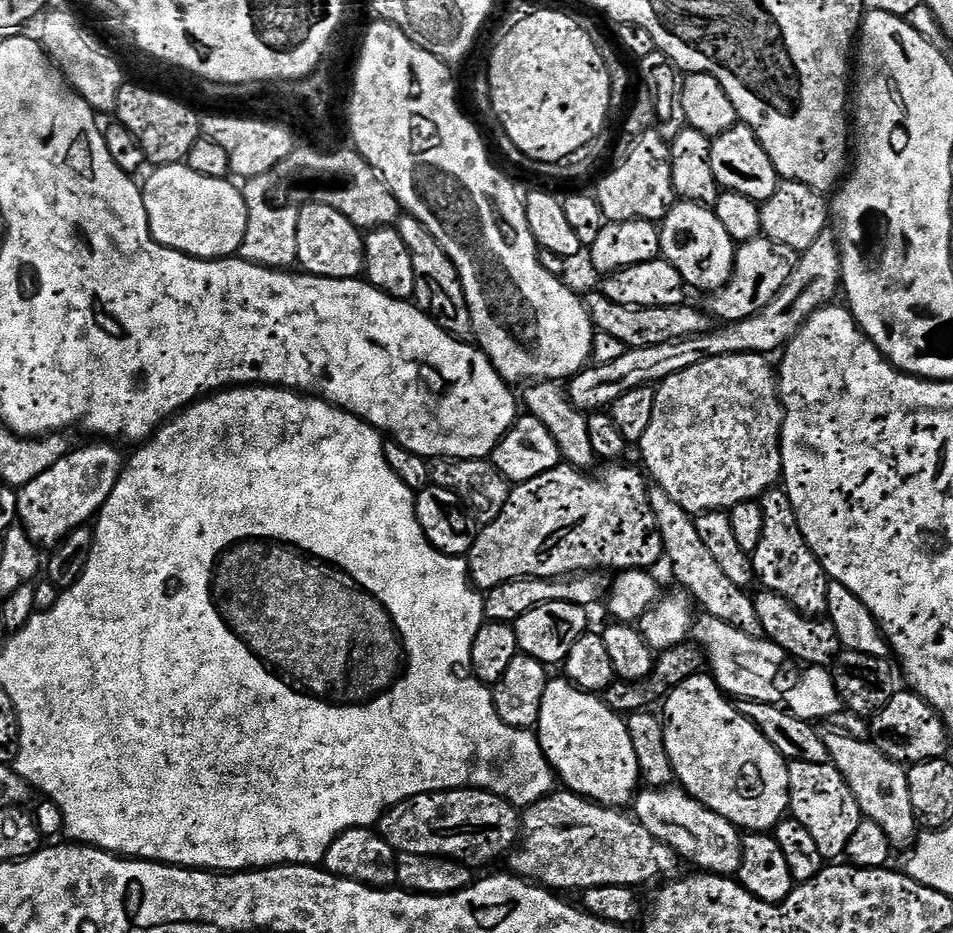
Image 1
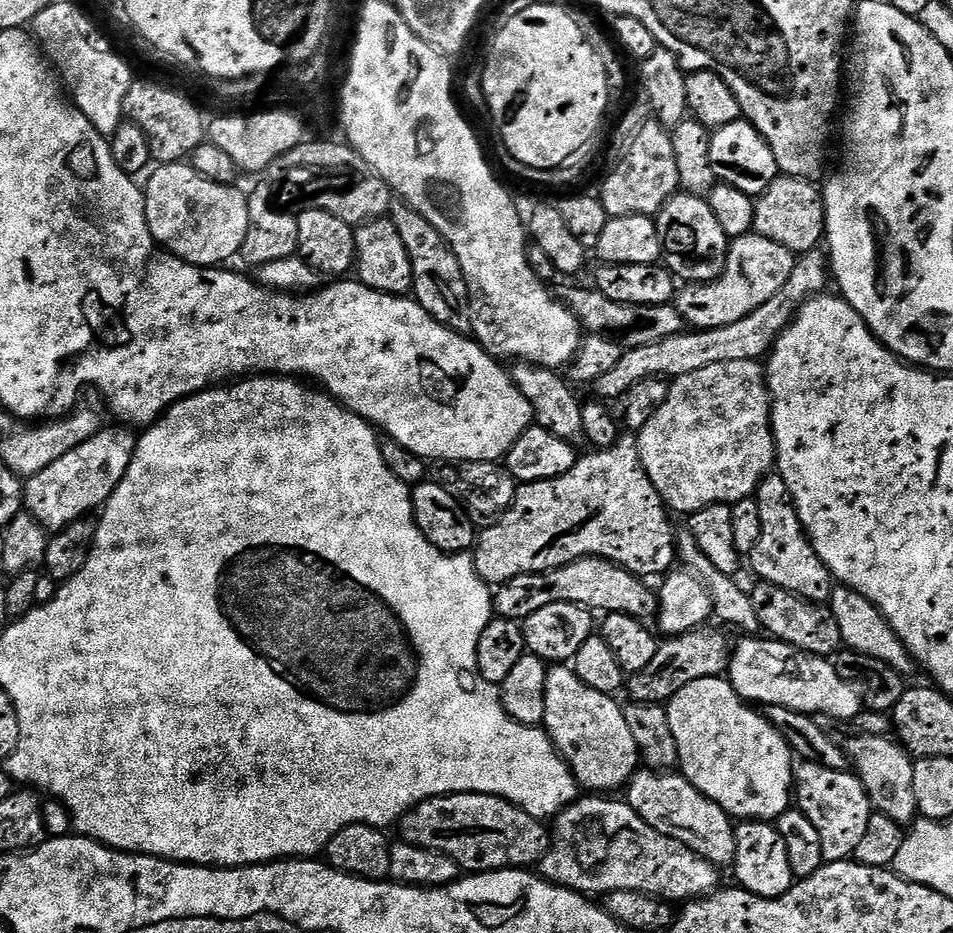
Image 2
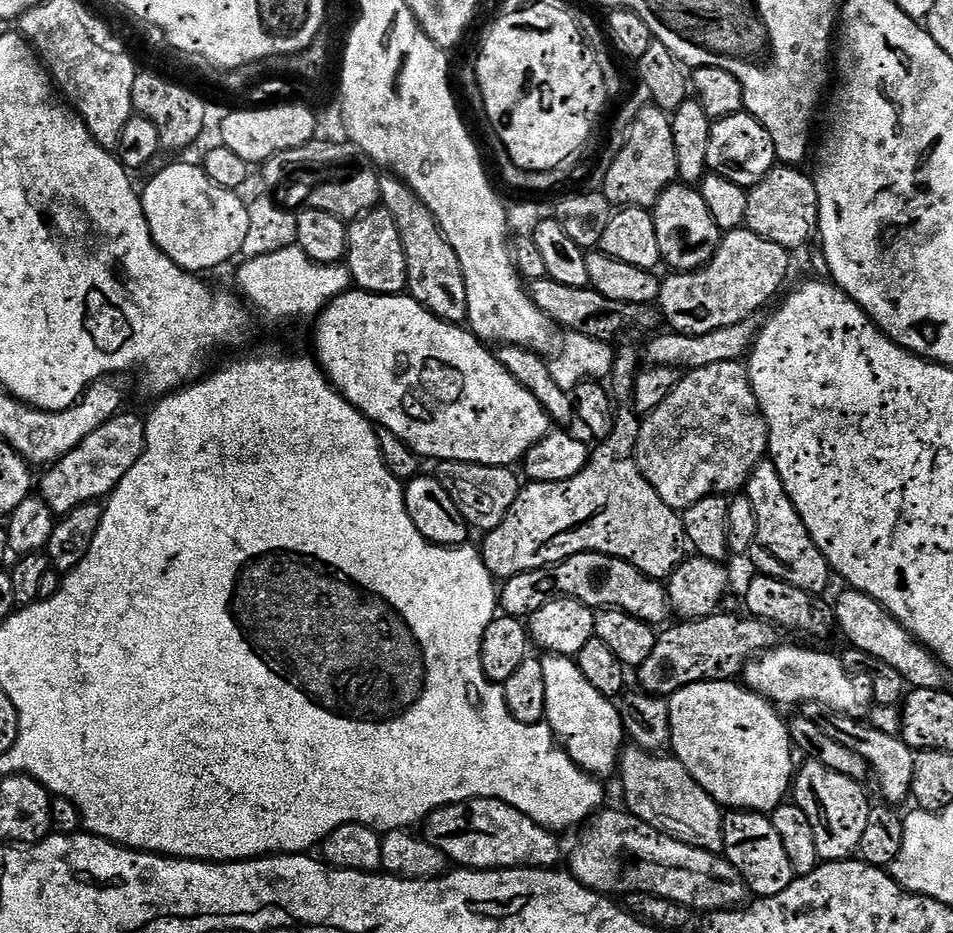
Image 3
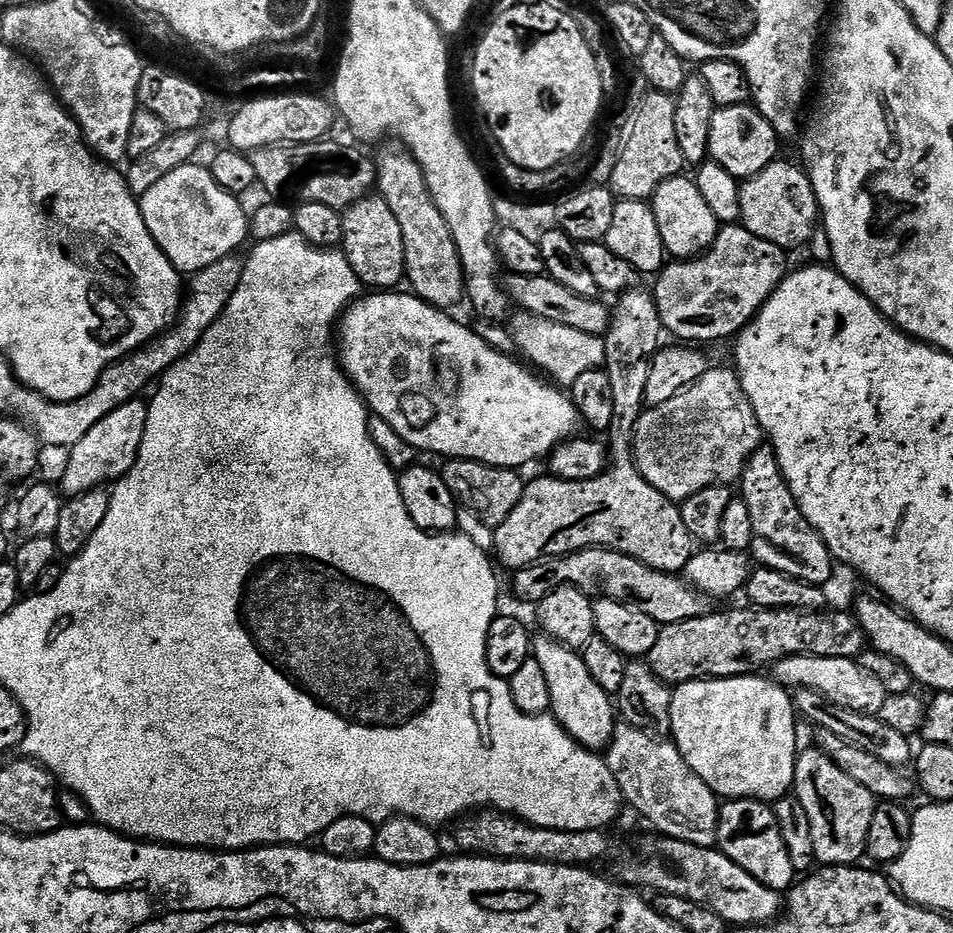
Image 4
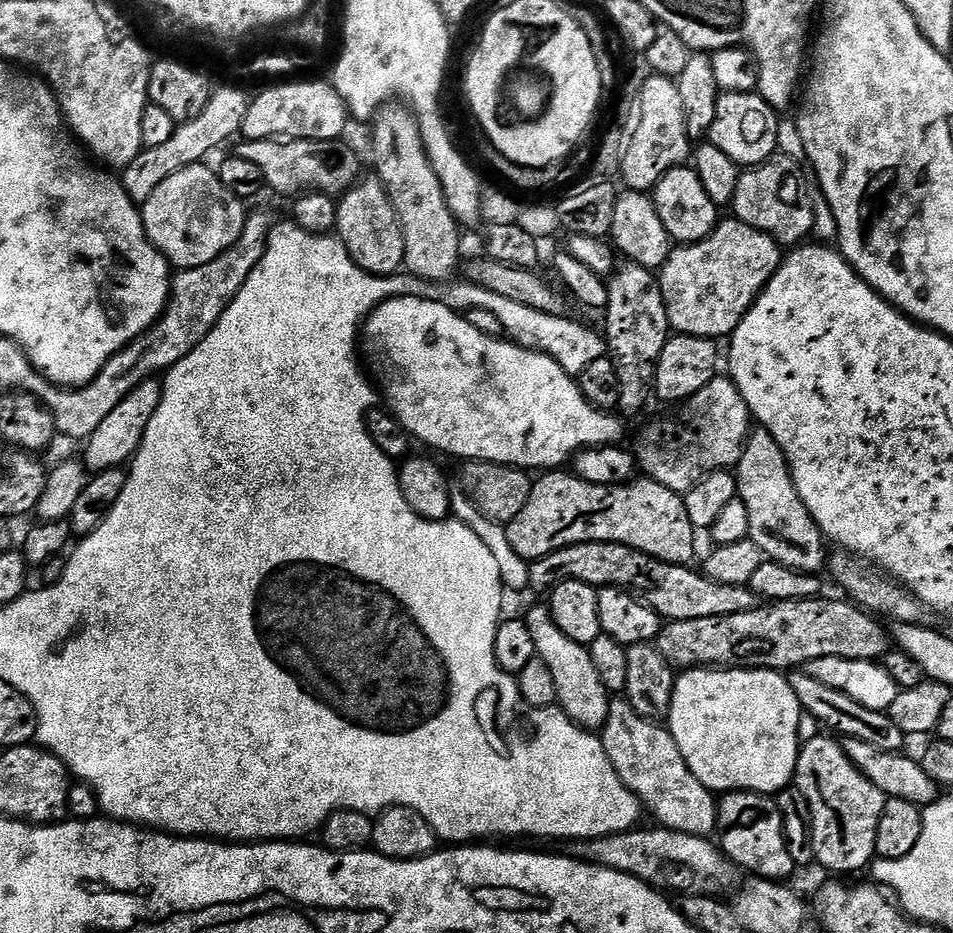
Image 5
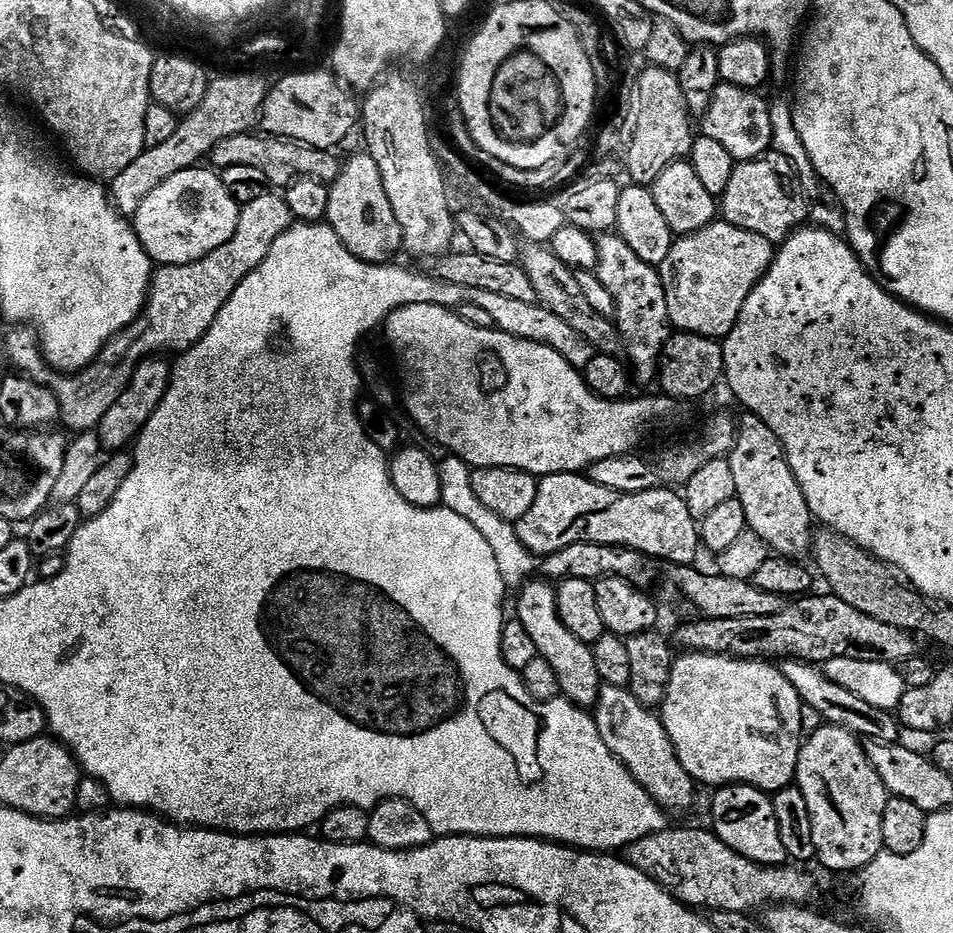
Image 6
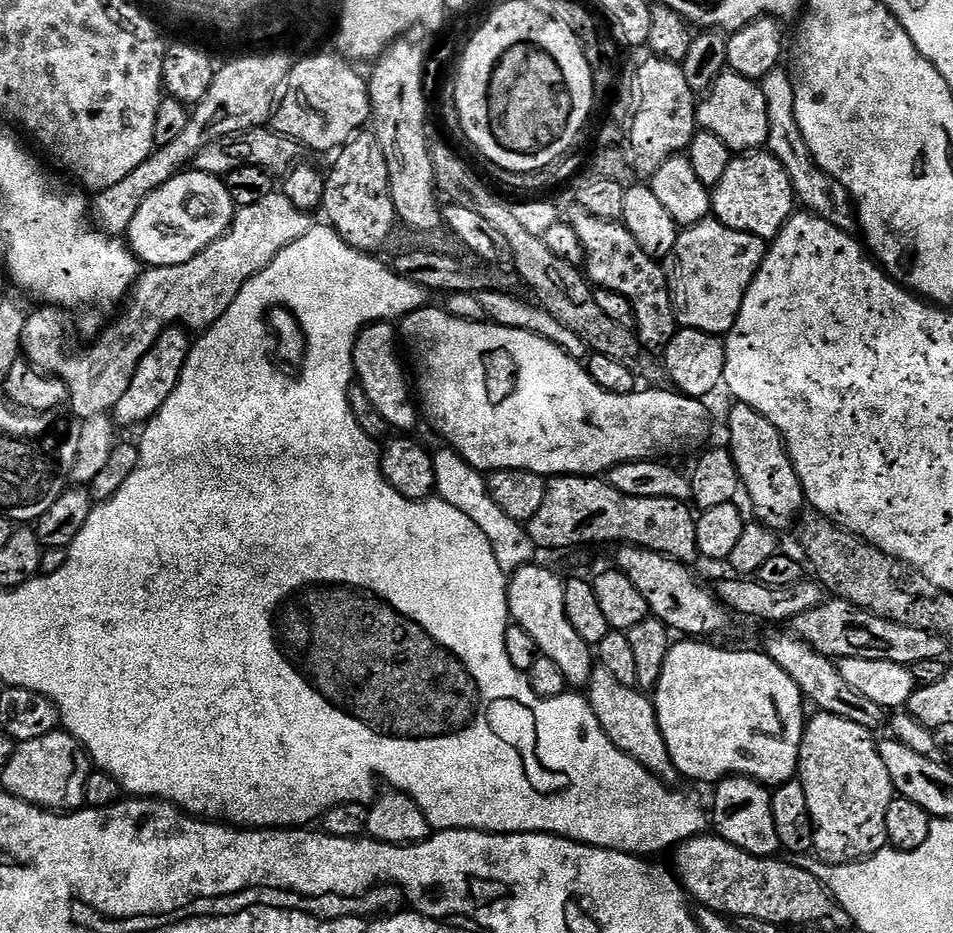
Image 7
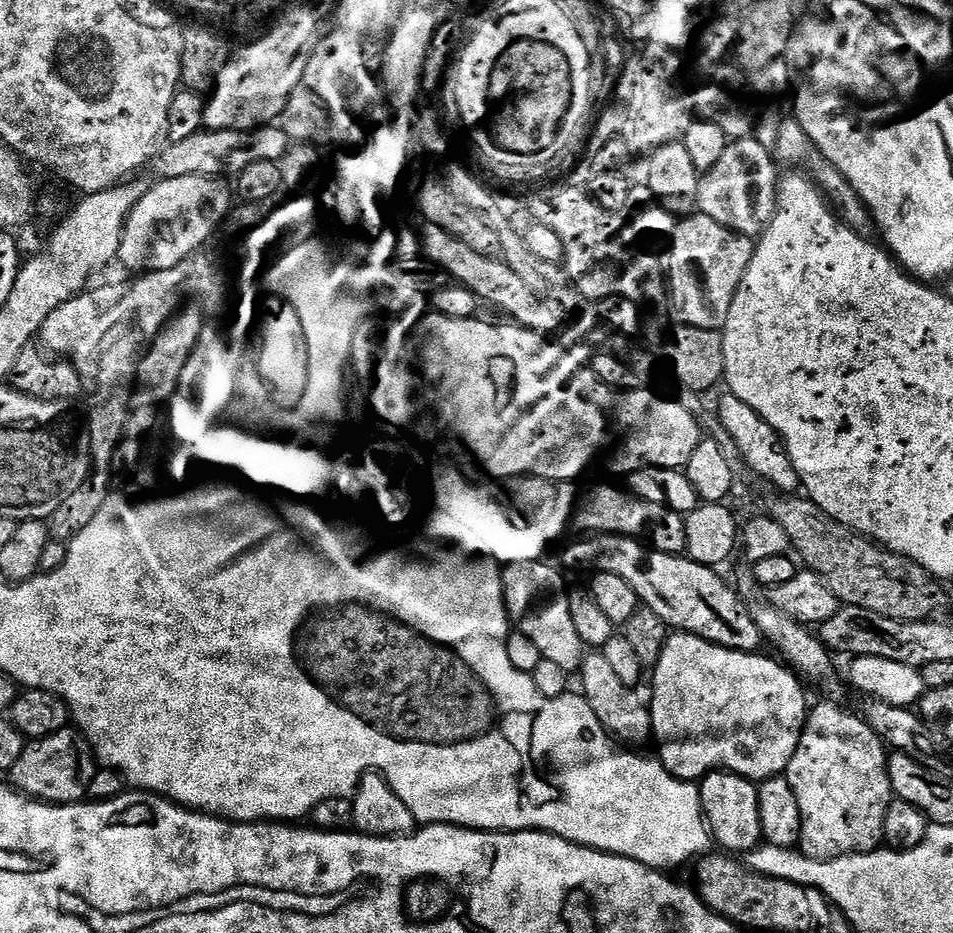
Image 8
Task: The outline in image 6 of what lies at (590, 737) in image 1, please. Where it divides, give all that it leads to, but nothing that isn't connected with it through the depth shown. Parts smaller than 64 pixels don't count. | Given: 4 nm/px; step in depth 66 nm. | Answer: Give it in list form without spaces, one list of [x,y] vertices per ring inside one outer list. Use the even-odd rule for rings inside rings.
[[[533,578],[519,589],[516,600],[515,619],[526,626],[531,640],[536,647],[536,655],[546,658],[550,662],[554,674],[558,674],[560,696],[572,704],[585,710],[595,709],[596,699],[602,687],[598,665],[594,663],[594,654],[591,647],[583,644],[566,626],[562,626],[562,618],[558,618],[558,602],[556,601],[556,588],[547,579]]]

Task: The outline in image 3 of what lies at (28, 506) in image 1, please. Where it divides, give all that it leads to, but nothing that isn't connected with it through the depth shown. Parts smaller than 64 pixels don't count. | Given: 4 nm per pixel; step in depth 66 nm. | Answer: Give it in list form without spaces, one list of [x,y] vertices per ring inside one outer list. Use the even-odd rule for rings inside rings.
[[[125,411],[107,420],[102,427],[94,430],[90,438],[86,438],[70,454],[66,454],[47,469],[44,477],[38,480],[38,495],[46,501],[50,510],[57,517],[65,516],[74,506],[82,506],[86,502],[103,501],[112,495],[112,491],[126,478],[130,466],[138,462],[144,453],[146,442],[146,420],[143,415]],[[125,415],[125,416],[124,416]]]

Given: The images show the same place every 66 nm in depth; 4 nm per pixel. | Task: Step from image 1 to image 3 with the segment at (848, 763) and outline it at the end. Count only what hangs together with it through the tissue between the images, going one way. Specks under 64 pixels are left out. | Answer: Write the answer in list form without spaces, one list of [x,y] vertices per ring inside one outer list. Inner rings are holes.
[[[810,702],[803,705],[802,714],[818,725],[834,742],[842,742],[842,746],[850,746],[868,764],[869,769],[880,779],[880,792],[885,796],[887,803],[892,806],[900,806],[904,799],[908,800],[912,795],[912,779],[914,778],[914,766],[917,753],[900,736],[882,734],[874,725],[864,720],[855,720],[849,716],[843,716],[838,710],[830,710],[830,706]]]

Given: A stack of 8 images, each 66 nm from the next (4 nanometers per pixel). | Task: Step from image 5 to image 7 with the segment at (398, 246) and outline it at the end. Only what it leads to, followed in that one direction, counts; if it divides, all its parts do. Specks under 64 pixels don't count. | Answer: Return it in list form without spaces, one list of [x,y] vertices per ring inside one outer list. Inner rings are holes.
[[[364,130],[352,137],[335,153],[332,169],[327,169],[324,181],[324,202],[327,223],[348,245],[359,252],[379,253],[379,248],[398,228],[392,191],[388,185],[388,167],[382,146],[371,131]]]

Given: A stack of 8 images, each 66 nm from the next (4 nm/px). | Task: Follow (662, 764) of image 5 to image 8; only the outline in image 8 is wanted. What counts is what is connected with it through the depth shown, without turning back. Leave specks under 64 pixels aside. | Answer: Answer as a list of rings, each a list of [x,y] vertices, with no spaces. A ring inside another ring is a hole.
[[[592,650],[585,655],[584,661],[580,663],[578,679],[581,688],[579,691],[587,700],[590,710],[598,714],[598,722],[602,722],[602,726],[617,741],[628,746],[640,746],[636,744],[644,744],[647,740],[649,743],[653,739],[651,707],[646,703],[645,697],[643,700],[639,696],[636,688],[626,686],[626,682],[619,680],[603,651]]]

